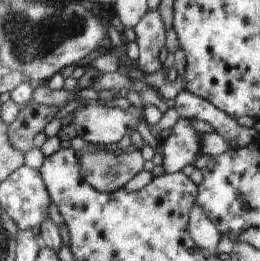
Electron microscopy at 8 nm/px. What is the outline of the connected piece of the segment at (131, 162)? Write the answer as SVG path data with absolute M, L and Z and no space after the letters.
M79 134L70 143L70 149L78 155L84 179L99 192L112 194L123 189L144 170L145 160L141 150L116 156L82 140Z

